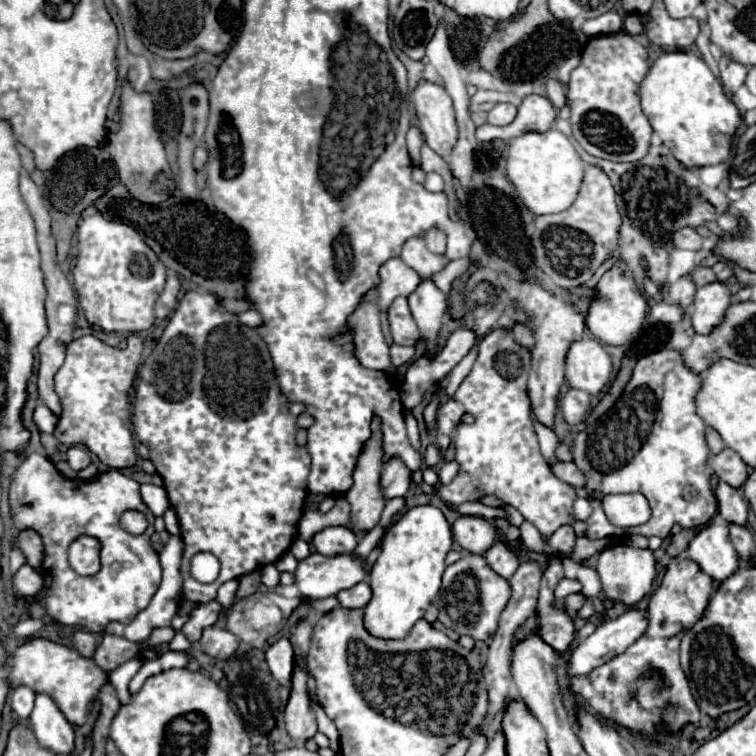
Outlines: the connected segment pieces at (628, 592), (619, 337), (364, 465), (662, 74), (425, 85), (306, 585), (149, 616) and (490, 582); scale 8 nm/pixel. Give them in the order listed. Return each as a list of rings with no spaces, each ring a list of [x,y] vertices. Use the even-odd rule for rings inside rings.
[[[613,546],[599,554],[597,572],[603,584],[603,594],[611,602],[623,602],[627,606],[635,606],[641,602],[649,592],[653,584],[655,572],[655,558],[651,550],[637,550],[631,546]]]
[[[617,262],[613,270],[603,274],[595,292],[597,292],[597,298],[595,302],[591,302],[591,310],[587,312],[587,330],[601,344],[609,344],[609,346],[625,344],[641,328],[647,312],[647,302],[639,292],[639,288],[635,286],[635,280],[627,270],[627,266],[623,262]],[[619,268],[623,268],[625,274],[619,274]]]
[[[375,422],[375,438],[367,442],[367,450],[363,450],[363,458],[359,458],[359,466],[355,468],[355,484],[345,494],[345,500],[351,504],[349,528],[353,532],[369,532],[379,522],[385,508],[385,498],[379,488],[381,456],[379,422]]]
[[[663,52],[643,78],[639,98],[651,128],[683,166],[721,164],[729,158],[731,138],[741,124],[741,114],[699,56],[691,52]]]
[[[423,80],[411,94],[413,108],[419,118],[419,130],[425,142],[443,158],[447,158],[457,142],[457,126],[453,102],[447,92],[433,82]]]
[[[311,554],[299,562],[295,570],[295,586],[303,598],[323,600],[337,594],[343,588],[351,588],[365,580],[365,562],[353,554],[339,558],[327,558],[323,554]]]
[[[171,536],[169,542],[165,544],[165,548],[161,550],[159,558],[161,558],[161,566],[163,566],[163,580],[161,580],[161,586],[157,590],[157,594],[153,596],[153,600],[149,602],[149,606],[145,610],[141,610],[133,622],[129,624],[121,624],[121,622],[111,622],[105,632],[107,634],[113,634],[113,636],[121,636],[121,638],[127,638],[131,642],[143,642],[145,638],[149,638],[151,630],[157,628],[157,626],[169,626],[171,624],[171,618],[179,612],[179,606],[181,606],[181,592],[183,592],[183,578],[181,578],[181,572],[179,572],[179,564],[181,564],[181,554],[183,554],[183,540],[179,536]]]
[[[465,556],[459,562],[447,566],[443,574],[443,586],[439,592],[439,604],[445,612],[445,626],[457,634],[467,634],[473,640],[489,640],[499,622],[499,614],[509,598],[509,584],[499,578],[485,562],[483,556]]]

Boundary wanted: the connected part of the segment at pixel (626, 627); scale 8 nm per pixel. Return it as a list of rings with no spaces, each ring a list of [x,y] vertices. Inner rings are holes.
[[[629,610],[625,614],[621,614],[619,618],[615,620],[605,620],[597,626],[597,630],[585,638],[583,642],[579,642],[573,650],[571,650],[571,656],[569,656],[569,668],[567,668],[567,676],[569,678],[575,678],[575,676],[589,676],[595,668],[599,668],[601,664],[609,662],[611,658],[623,654],[641,634],[643,630],[647,628],[647,618],[645,618],[645,612],[643,610]]]

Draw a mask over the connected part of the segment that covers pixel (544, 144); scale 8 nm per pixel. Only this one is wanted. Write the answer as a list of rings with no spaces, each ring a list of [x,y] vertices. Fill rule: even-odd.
[[[554,124],[554,127],[558,130],[549,130],[543,134],[527,132],[509,142],[507,176],[515,184],[523,204],[537,216],[555,214],[569,208],[577,198],[585,170],[585,162],[579,158],[577,150],[565,136],[564,126]]]

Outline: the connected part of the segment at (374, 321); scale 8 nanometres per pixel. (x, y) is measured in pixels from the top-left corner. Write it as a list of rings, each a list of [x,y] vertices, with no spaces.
[[[371,290],[363,300],[363,306],[351,314],[351,328],[355,334],[355,356],[365,368],[387,372],[391,368],[389,346],[381,334],[377,290]]]

